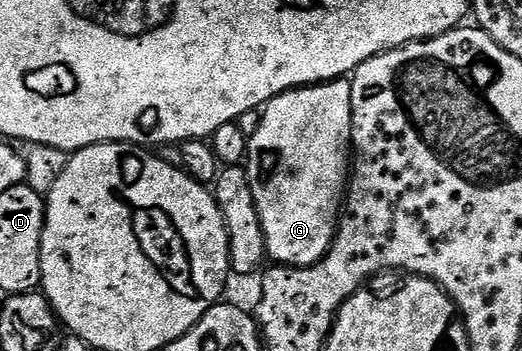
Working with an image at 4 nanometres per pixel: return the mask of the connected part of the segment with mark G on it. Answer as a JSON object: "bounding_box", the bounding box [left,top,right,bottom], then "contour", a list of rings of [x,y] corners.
{"bounding_box":[247,78,353,268],"contour":[[[342,78],[339,80],[330,80],[327,84],[311,84],[307,88],[294,88],[291,92],[284,92],[279,94],[274,100],[269,101],[265,105],[263,111],[261,112],[261,121],[259,126],[255,130],[255,134],[249,137],[249,151],[247,153],[247,171],[249,173],[249,181],[251,182],[251,194],[255,194],[255,206],[259,210],[259,222],[263,226],[265,231],[265,250],[270,261],[276,262],[281,266],[288,266],[291,268],[306,268],[311,266],[315,262],[319,262],[323,259],[326,254],[329,252],[330,246],[333,244],[333,238],[337,235],[337,226],[339,223],[339,217],[343,212],[343,197],[347,191],[347,177],[350,175],[351,168],[351,152],[350,144],[353,139],[353,111],[351,110],[351,83],[348,79]]]}

